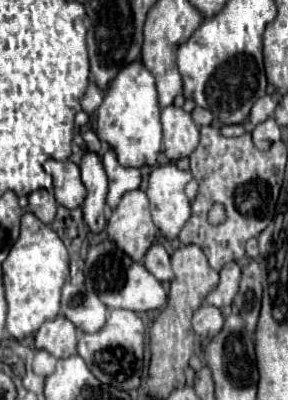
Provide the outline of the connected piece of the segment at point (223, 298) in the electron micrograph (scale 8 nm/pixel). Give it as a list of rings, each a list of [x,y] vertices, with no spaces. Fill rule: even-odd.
[[[236,263],[224,265],[224,269],[220,271],[220,285],[212,293],[208,293],[206,303],[214,307],[232,305],[232,299],[238,291],[238,283],[240,283],[240,267]]]

